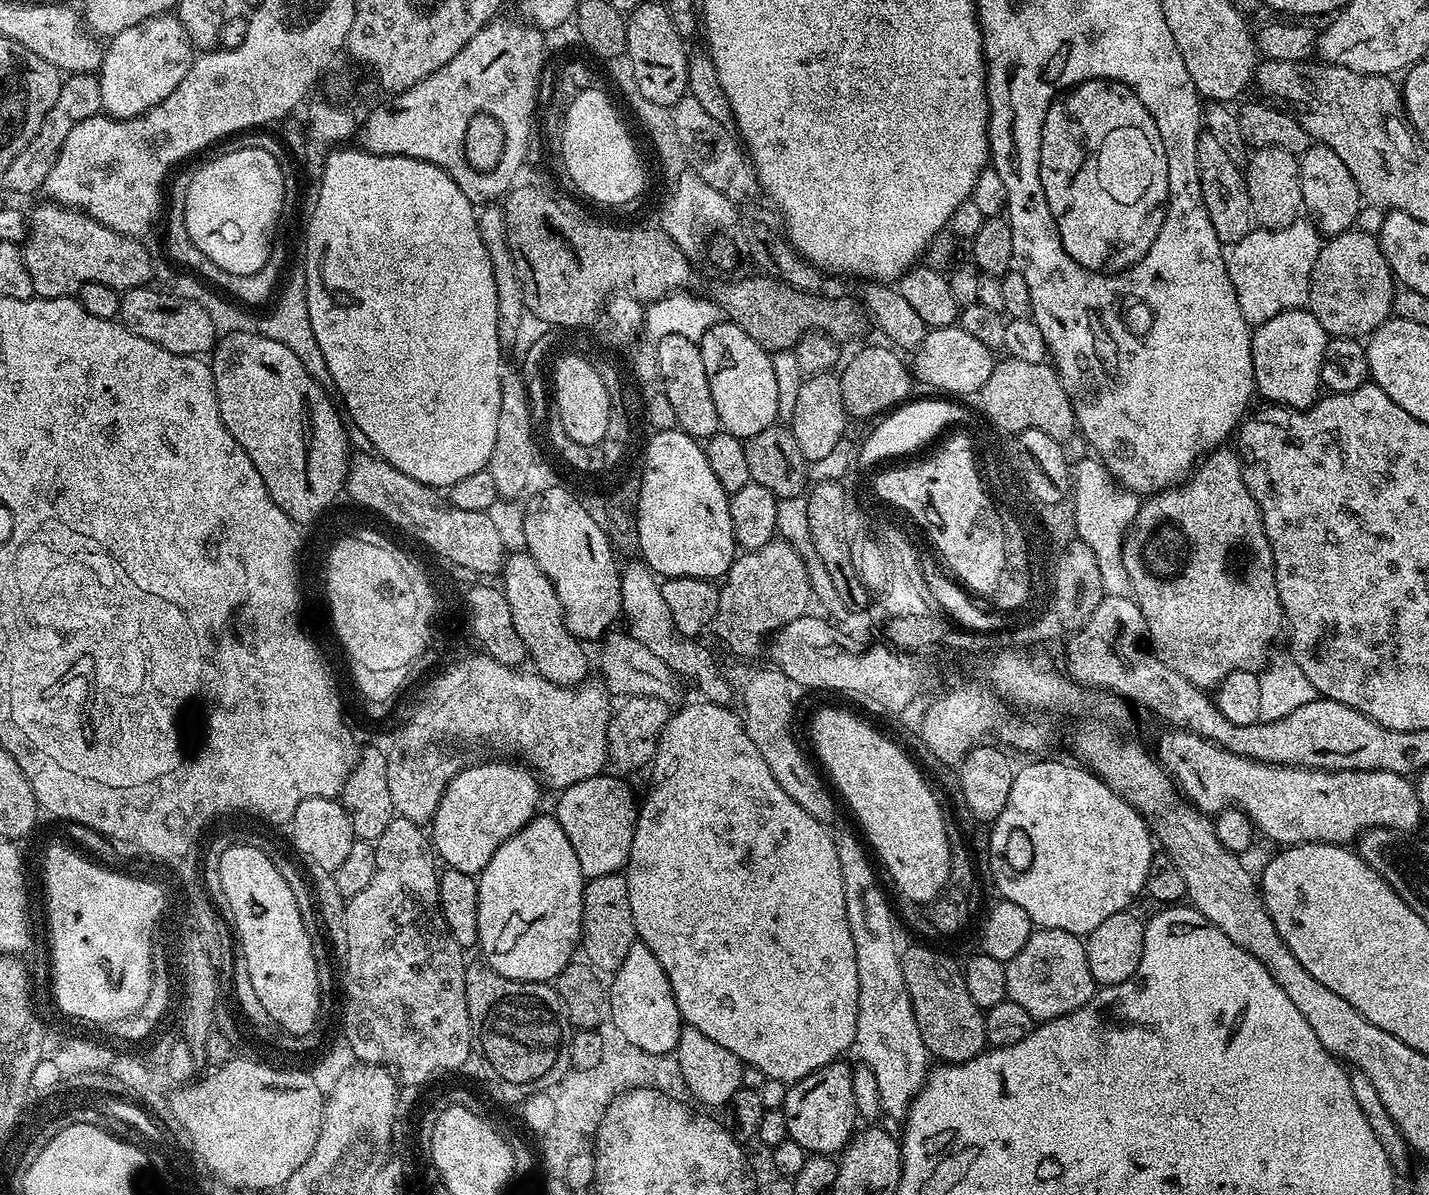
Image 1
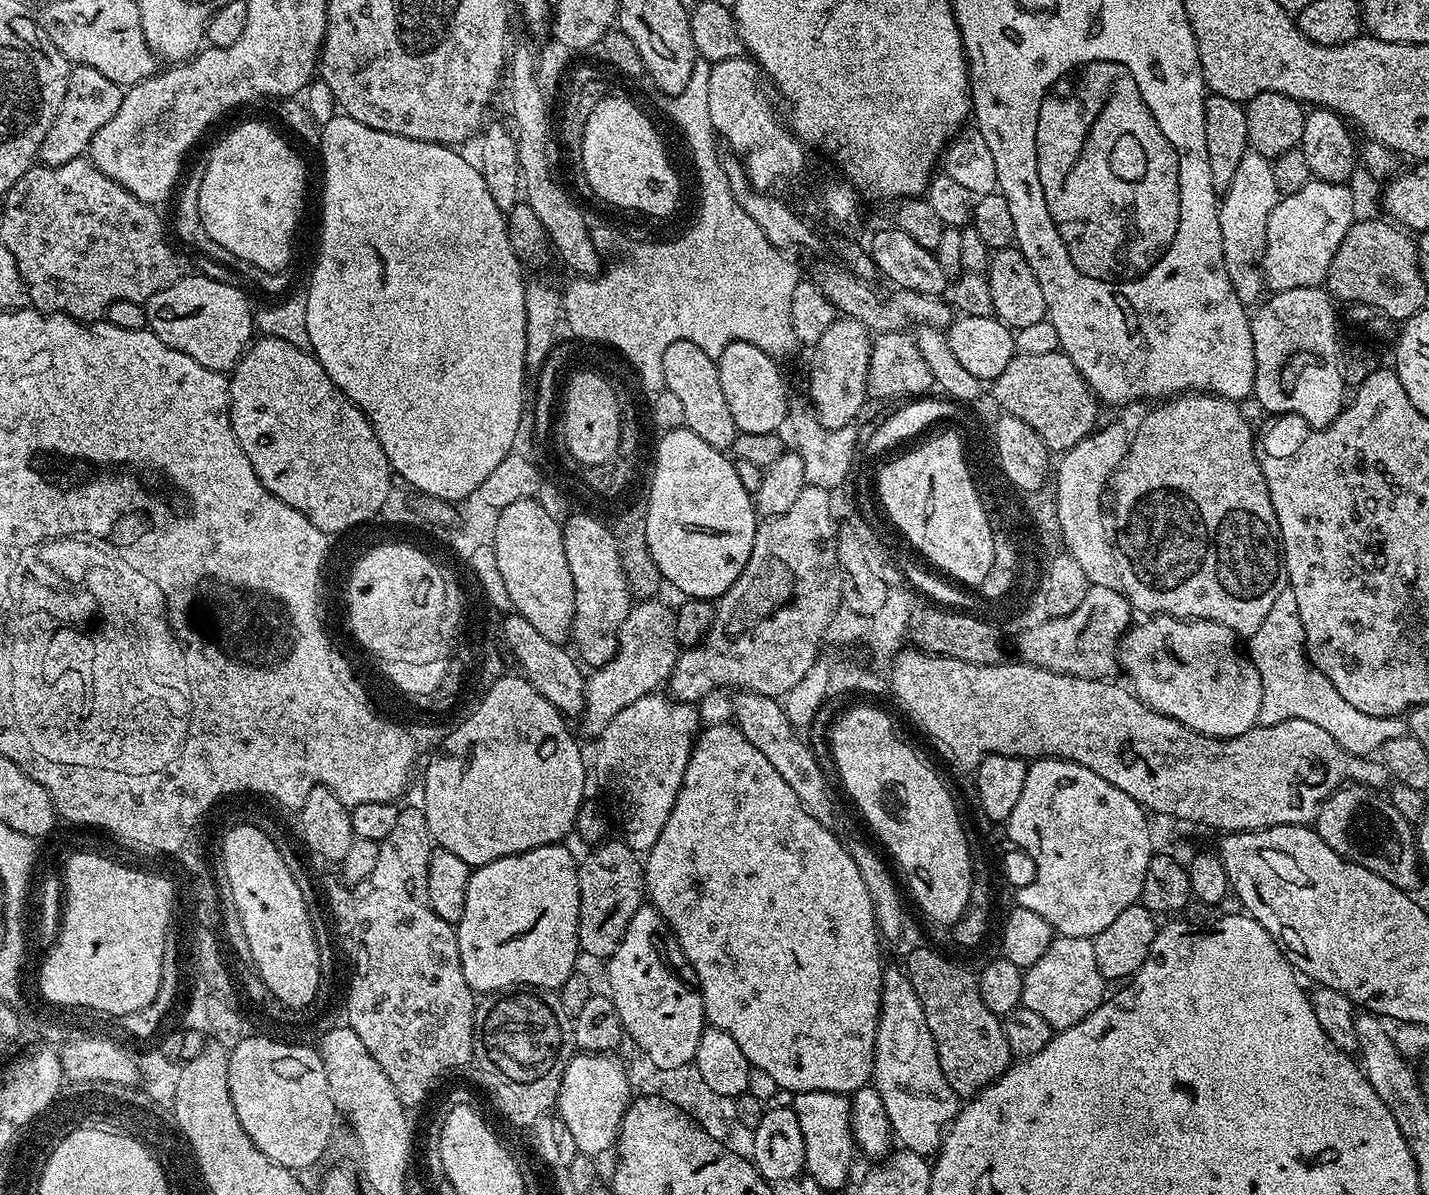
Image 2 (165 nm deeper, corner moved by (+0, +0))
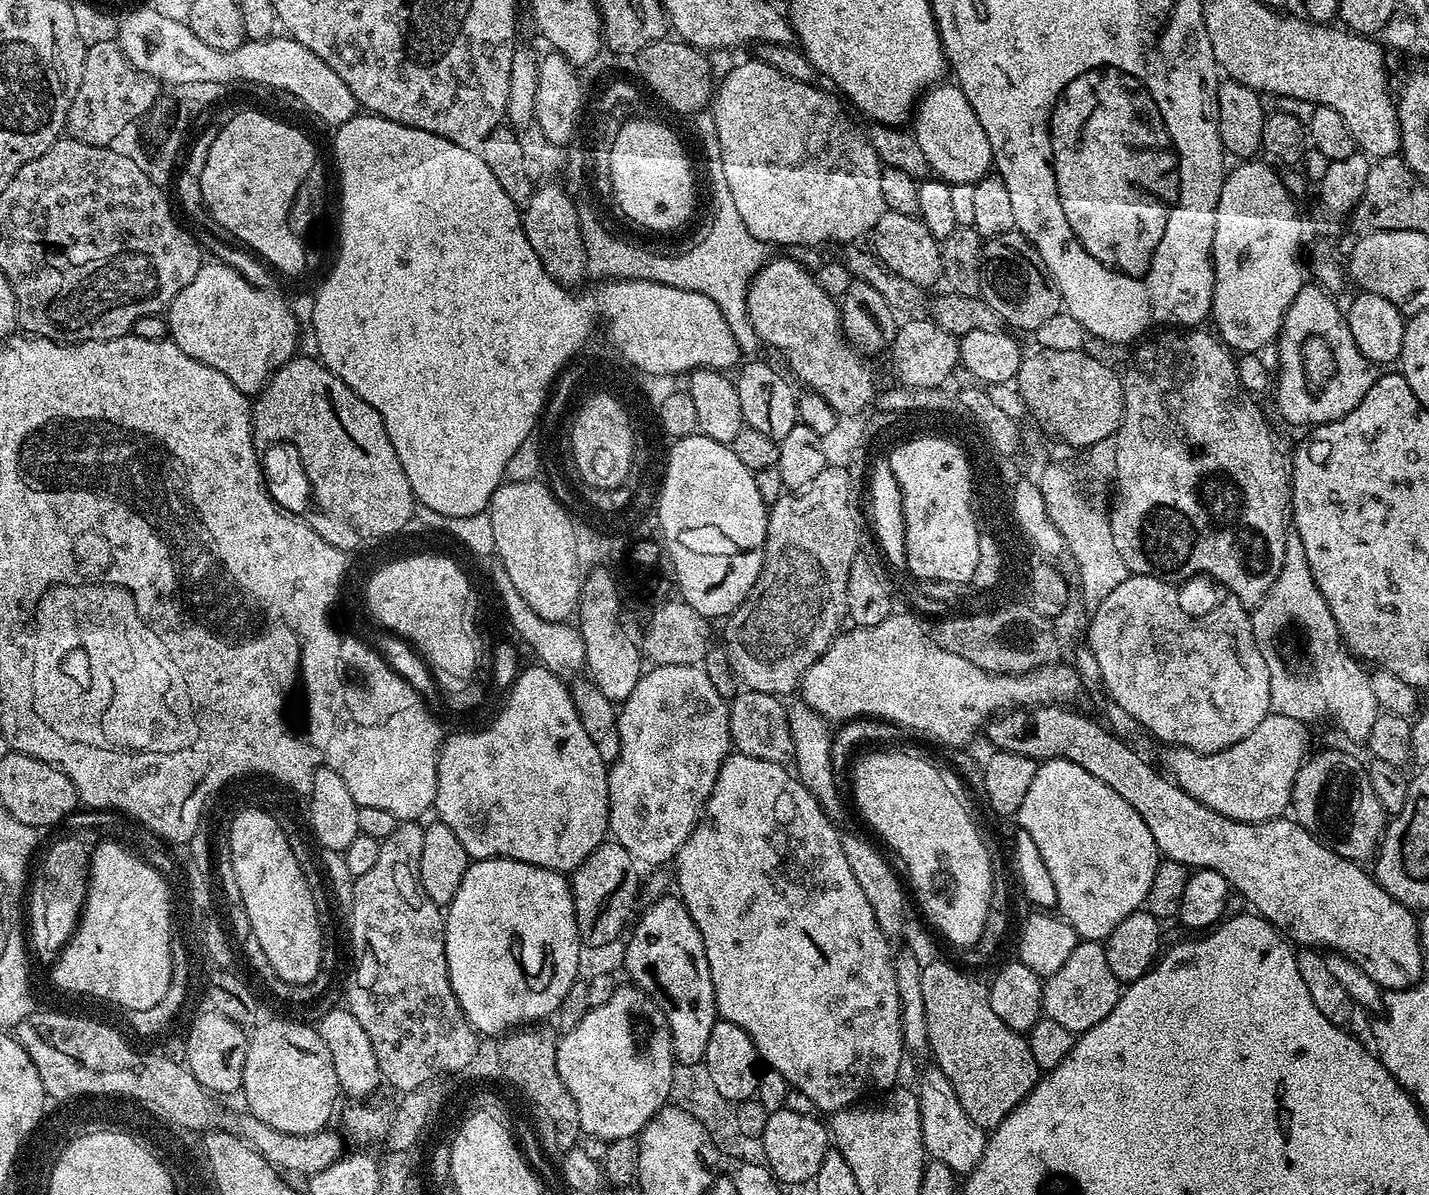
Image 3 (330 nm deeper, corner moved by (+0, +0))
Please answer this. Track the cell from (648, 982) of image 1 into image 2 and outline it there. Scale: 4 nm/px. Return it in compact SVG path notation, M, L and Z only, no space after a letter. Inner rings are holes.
M641 906L630 918L630 926L626 926L626 934L622 934L618 950L608 957L606 967L606 992L614 1002L614 1010L618 1010L625 1037L632 1039L643 1056L662 1070L692 1064L698 1038L702 1038L706 1027L704 1000L682 946L678 946L676 935L656 908Z

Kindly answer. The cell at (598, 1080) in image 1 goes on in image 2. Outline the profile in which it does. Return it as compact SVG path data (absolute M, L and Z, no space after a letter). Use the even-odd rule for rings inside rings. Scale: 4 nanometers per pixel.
M643 1054L635 1055L626 1060L626 1067L628 1083L639 1095L657 1096L666 1102L677 1104L691 1120L695 1120L697 1124L704 1127L710 1134L710 1138L714 1138L714 1142L730 1150L730 1154L751 1157L754 1150L754 1134L751 1128L742 1126L742 1122L739 1121L738 1106L733 1097L723 1096L710 1090L710 1086L702 1082L702 1074L698 1074L698 1070L692 1064L678 1066L678 1070L662 1070L654 1066L654 1062L650 1062L650 1058L646 1058Z

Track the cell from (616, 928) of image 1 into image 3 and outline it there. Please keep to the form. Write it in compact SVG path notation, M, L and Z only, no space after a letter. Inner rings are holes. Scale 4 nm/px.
M605 842L599 844L571 873L574 914L581 945L604 948L614 943L620 935L620 939L625 935L633 919L632 907L636 904L636 894L642 890L642 877L636 871L636 861L621 844Z

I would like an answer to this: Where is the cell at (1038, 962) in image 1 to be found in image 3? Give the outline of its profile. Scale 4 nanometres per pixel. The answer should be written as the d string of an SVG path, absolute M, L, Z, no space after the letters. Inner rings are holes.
M1080 940L1074 946L1074 954L1066 958L1066 963L1052 976L1043 981L1042 1002L1043 1015L1049 1020L1059 1022L1074 1034L1090 1030L1090 1026L1098 1026L1110 1010L1118 1002L1122 985L1114 978L1114 970L1110 970L1110 962L1106 962L1106 950L1099 940Z

